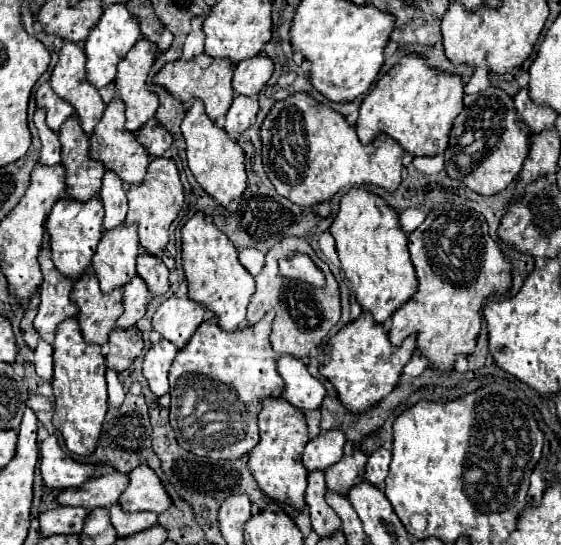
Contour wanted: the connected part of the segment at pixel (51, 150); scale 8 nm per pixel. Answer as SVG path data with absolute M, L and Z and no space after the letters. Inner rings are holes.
M38 109L34 113L34 125L36 125L40 141L42 141L40 163L42 165L56 165L56 163L60 163L60 141L58 141L58 135L48 129L48 125L44 123L44 117L46 117L44 109Z

